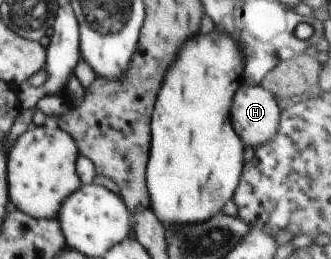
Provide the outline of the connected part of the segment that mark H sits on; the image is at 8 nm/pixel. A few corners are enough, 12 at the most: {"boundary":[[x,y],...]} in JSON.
{"boundary":[[242,81],[231,123],[244,146],[276,136],[281,119],[269,90]]}

